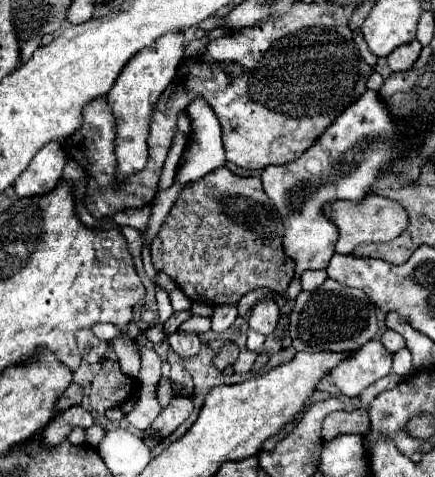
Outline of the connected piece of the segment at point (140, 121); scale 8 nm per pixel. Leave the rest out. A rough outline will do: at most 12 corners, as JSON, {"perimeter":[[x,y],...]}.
{"perimeter":[[165,33],[121,69],[109,95],[117,173],[147,165],[149,119],[185,37]]}

